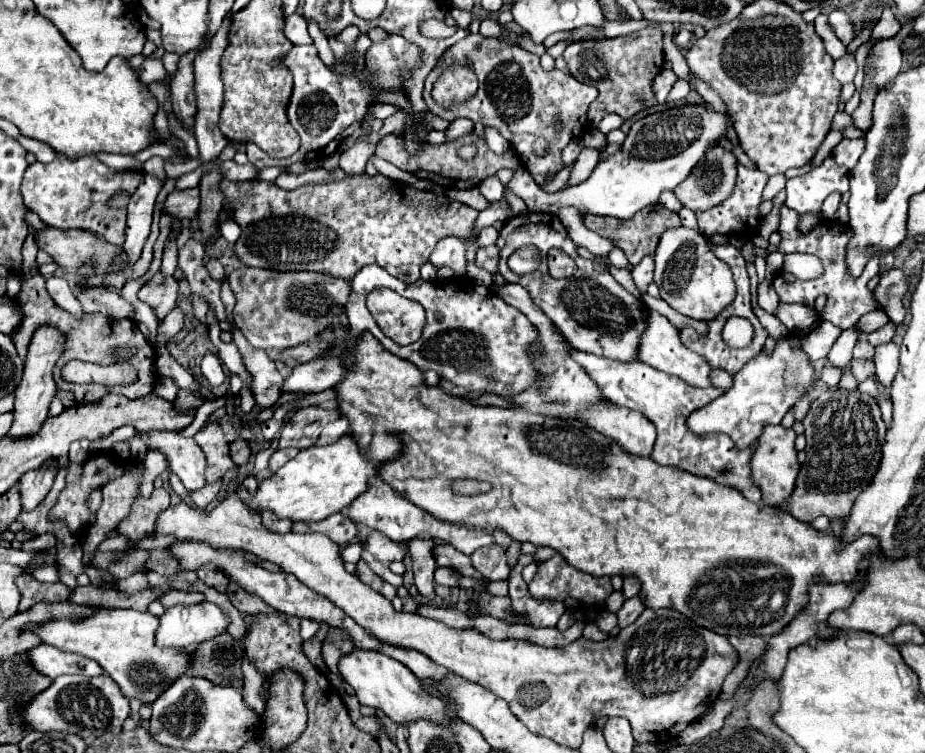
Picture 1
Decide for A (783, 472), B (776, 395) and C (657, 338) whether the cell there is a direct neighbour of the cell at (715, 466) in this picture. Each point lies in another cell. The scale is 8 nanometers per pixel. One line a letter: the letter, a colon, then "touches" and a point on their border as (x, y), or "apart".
A: touches (750, 473)
B: touches (714, 433)
C: touches (672, 374)

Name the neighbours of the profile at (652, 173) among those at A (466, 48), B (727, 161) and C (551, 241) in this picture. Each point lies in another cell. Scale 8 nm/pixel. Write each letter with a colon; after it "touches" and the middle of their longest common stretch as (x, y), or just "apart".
A: touches (531, 175)
B: touches (694, 167)
C: touches (543, 212)

